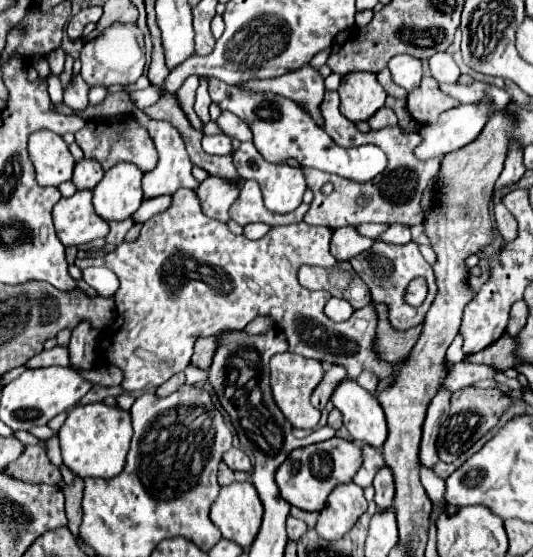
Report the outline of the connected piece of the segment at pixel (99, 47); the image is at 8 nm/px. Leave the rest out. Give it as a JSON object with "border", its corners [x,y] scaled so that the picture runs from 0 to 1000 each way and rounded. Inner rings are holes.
{"border":[[[214,39],[154,86],[154,140],[161,151],[248,151],[270,129],[270,104],[270,61],[259,43]]]}

